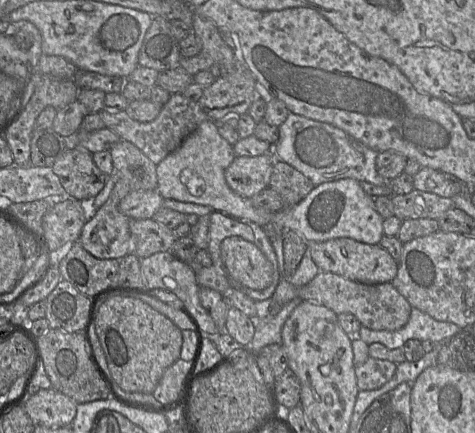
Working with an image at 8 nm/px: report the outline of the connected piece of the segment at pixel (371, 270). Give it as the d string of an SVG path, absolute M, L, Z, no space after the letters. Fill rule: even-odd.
M347 237L307 243L312 259L320 271L332 272L363 284L392 282L397 275L398 263L379 244L366 244Z

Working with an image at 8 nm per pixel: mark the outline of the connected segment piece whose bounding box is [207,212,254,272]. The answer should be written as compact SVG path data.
M210 212L209 245L208 252L213 265L225 272L225 265L220 254L222 241L230 236L239 236L249 242L254 242L253 230L249 220L241 220L232 216L224 216Z

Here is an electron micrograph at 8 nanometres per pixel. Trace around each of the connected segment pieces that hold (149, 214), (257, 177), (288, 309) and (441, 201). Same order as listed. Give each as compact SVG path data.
M132 190L120 201L119 209L130 219L151 219L163 202L157 190Z
M273 154L236 156L225 171L228 186L237 194L252 198L269 187L275 158Z
M302 299L289 301L272 319L254 319L253 339L249 346L243 347L250 349L253 353L259 353L267 345L282 344L282 328L290 314L302 301Z
M413 189L408 194L391 196L394 215L400 220L430 218L438 219L444 212L455 208L449 197Z

